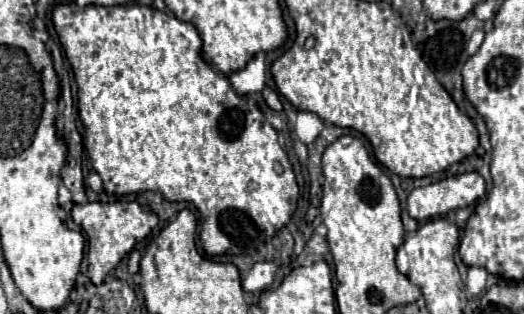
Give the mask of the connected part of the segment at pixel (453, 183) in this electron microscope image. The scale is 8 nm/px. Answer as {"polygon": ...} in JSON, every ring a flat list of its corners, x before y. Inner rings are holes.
{"polygon":[[465,172,465,174,459,174,459,176,451,176,451,178,433,182,433,184,423,186,423,188,415,188,407,198,407,212,415,220,427,220,431,216,447,214,449,210,465,208,465,206,477,202,483,196,485,196,485,180,483,180,483,176,479,172]]}

